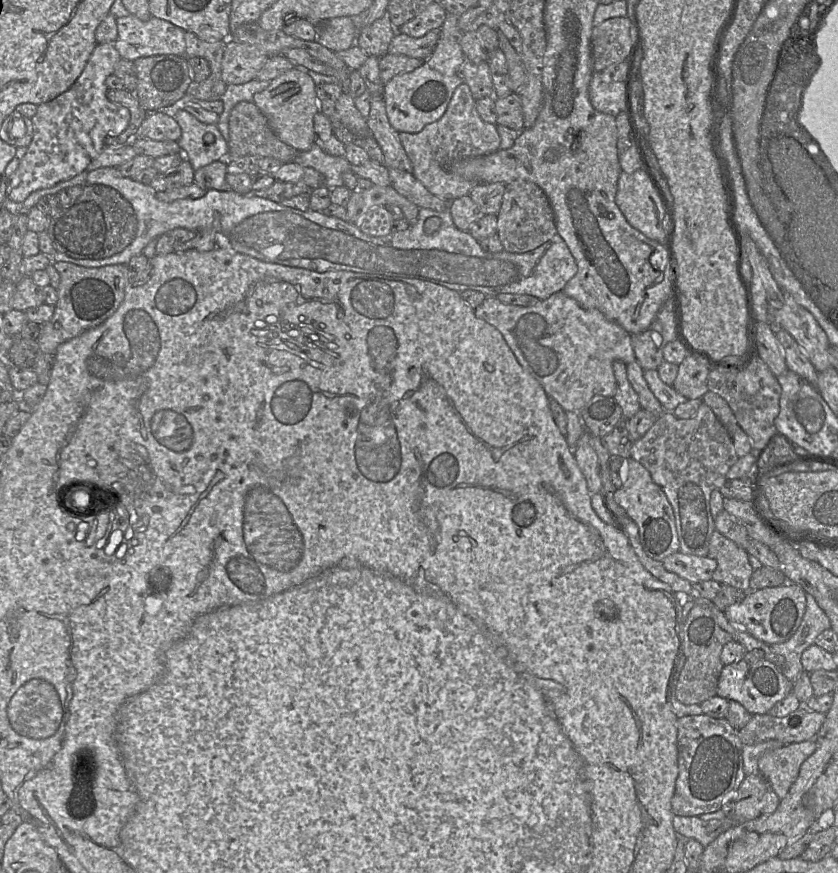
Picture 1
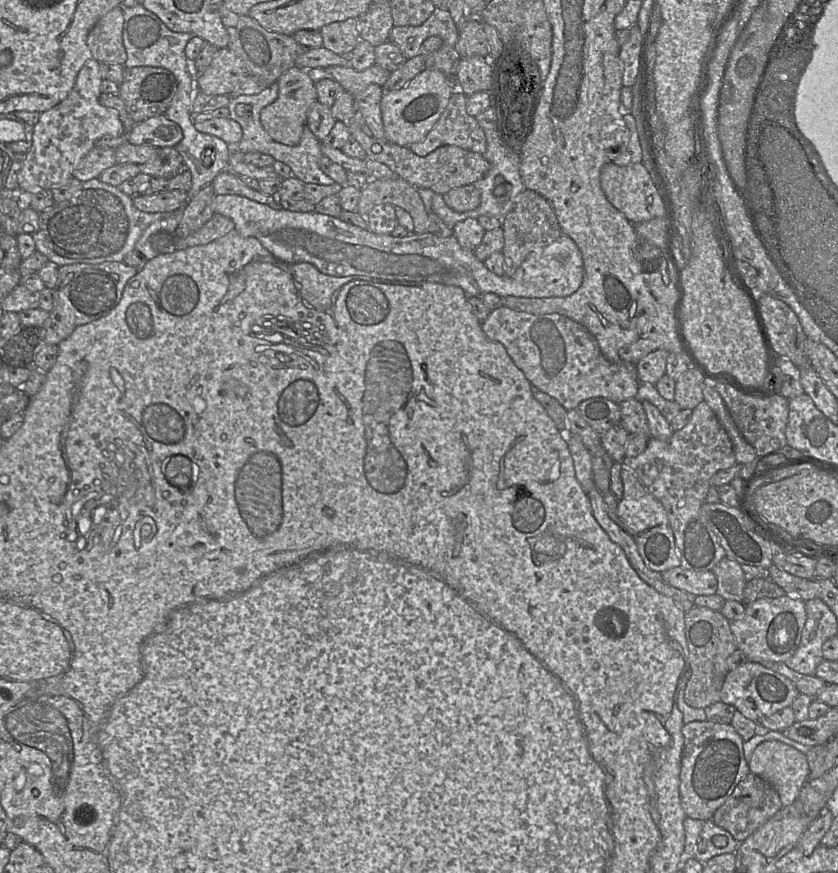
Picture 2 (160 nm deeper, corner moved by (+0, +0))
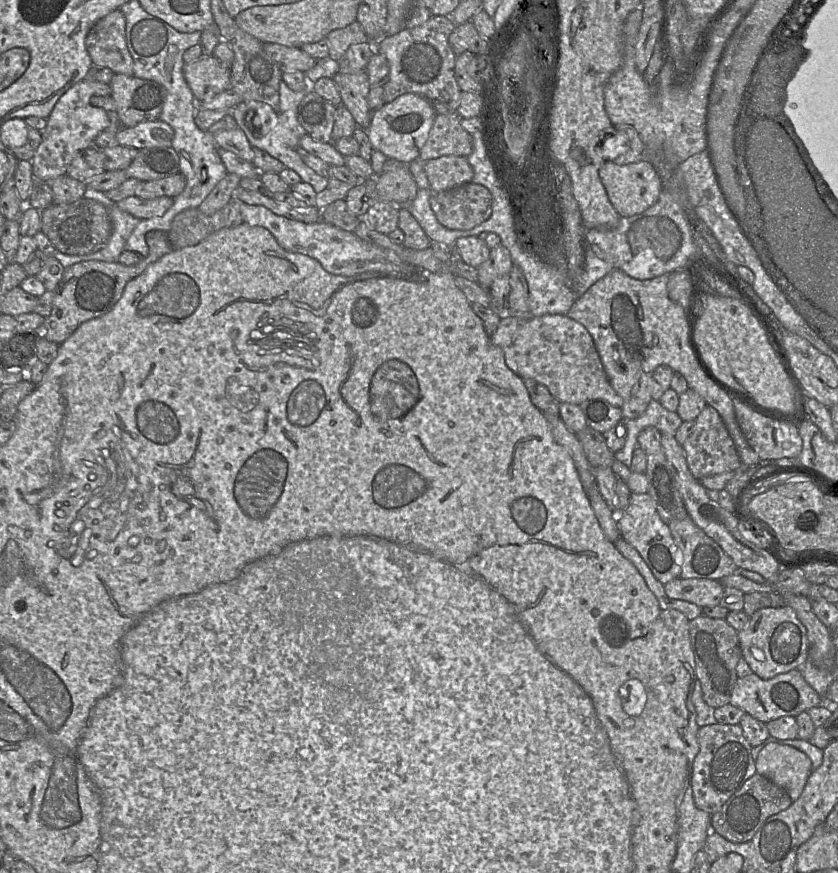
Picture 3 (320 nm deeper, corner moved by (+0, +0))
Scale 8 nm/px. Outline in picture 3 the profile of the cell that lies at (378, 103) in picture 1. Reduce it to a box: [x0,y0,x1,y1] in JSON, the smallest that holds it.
[334,72,372,129]

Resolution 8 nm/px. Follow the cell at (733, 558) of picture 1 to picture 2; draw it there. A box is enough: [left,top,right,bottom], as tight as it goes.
[712,557,747,602]

